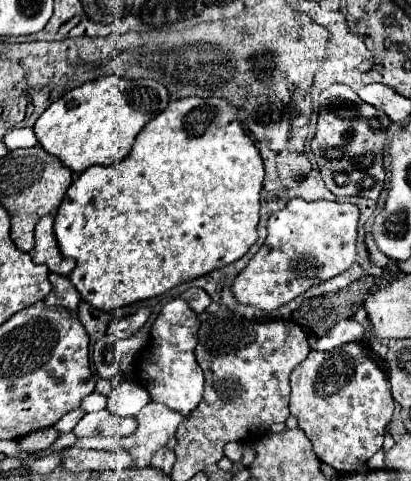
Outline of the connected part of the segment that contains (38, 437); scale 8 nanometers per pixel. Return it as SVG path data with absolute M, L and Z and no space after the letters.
M49 427L49 429L39 429L39 431L33 431L25 437L19 439L19 445L23 451L27 453L37 453L37 451L43 451L43 449L49 449L53 445L53 441L59 437L59 433Z

